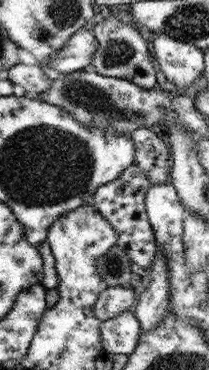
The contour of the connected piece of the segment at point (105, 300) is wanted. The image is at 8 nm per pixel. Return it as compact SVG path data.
M103 287L94 305L94 316L101 321L107 321L134 308L135 290L119 287Z

